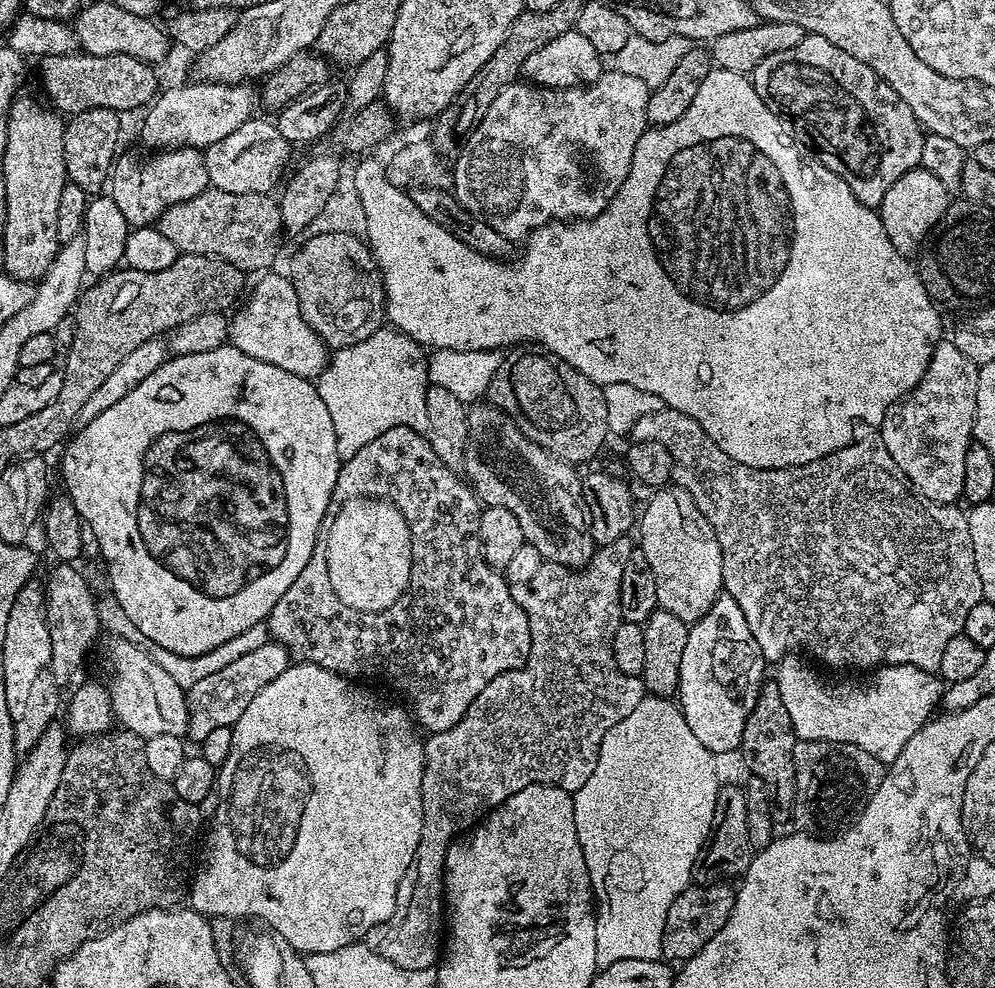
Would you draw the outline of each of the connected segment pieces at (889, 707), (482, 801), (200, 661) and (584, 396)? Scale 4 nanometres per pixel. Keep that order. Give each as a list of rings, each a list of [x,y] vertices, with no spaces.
[[[796,654],[785,656],[775,668],[774,683],[778,686],[778,694],[782,694],[782,703],[790,714],[797,740],[850,742],[850,746],[859,746],[866,750],[866,754],[874,754],[874,758],[878,758],[886,766],[892,764],[898,754],[902,754],[906,742],[910,742],[910,738],[918,734],[923,724],[933,719],[934,713],[942,704],[942,681],[939,675],[909,664],[886,664],[883,668],[875,669],[871,673],[872,681],[869,684],[851,684],[848,680],[835,684],[832,680],[823,680],[807,659]]]
[[[619,536],[614,542],[597,547],[593,551],[592,559],[579,570],[573,570],[561,564],[549,564],[546,562],[538,569],[538,574],[534,574],[534,578],[530,578],[530,582],[511,585],[514,602],[518,602],[518,606],[522,606],[530,626],[530,638],[532,641],[530,642],[530,654],[524,662],[524,667],[515,668],[512,672],[498,674],[498,678],[494,678],[490,682],[490,686],[486,686],[486,690],[482,690],[482,694],[478,694],[478,698],[474,698],[474,702],[466,710],[464,717],[454,727],[445,732],[433,732],[424,740],[424,773],[422,774],[424,825],[422,826],[422,838],[418,842],[418,850],[414,850],[412,866],[406,870],[406,874],[398,886],[394,914],[390,914],[390,918],[386,918],[386,922],[371,928],[363,938],[363,943],[367,944],[370,950],[374,950],[374,954],[394,962],[394,966],[402,966],[402,970],[422,970],[423,968],[432,968],[441,959],[442,925],[446,920],[446,909],[444,907],[444,859],[446,858],[446,850],[449,844],[457,836],[477,823],[481,817],[498,807],[503,800],[510,798],[510,794],[514,794],[526,786],[531,784],[549,784],[550,786],[558,786],[562,790],[573,794],[582,786],[586,786],[590,774],[594,774],[594,766],[600,753],[600,743],[604,741],[604,735],[615,724],[622,722],[622,718],[626,718],[626,714],[630,714],[630,710],[634,710],[634,706],[638,706],[638,702],[644,700],[646,689],[643,679],[640,676],[624,676],[622,670],[618,670],[618,666],[614,666],[614,658],[612,657],[614,630],[618,630],[618,626],[622,623],[619,612],[619,586],[621,585],[622,574],[625,572],[626,562],[629,561],[630,554],[634,549],[633,541],[632,543],[630,541],[631,539],[628,536]]]
[[[105,594],[103,597],[101,595],[96,601],[96,609],[101,629],[109,631],[108,634],[111,637],[130,642],[130,646],[138,646],[138,650],[142,650],[154,663],[162,666],[162,670],[166,670],[166,674],[170,674],[170,678],[174,678],[174,682],[178,682],[178,686],[182,686],[185,690],[194,686],[194,682],[208,677],[209,674],[214,674],[217,670],[222,670],[225,666],[230,666],[230,662],[234,662],[237,658],[243,658],[245,654],[258,650],[258,646],[267,644],[270,640],[267,623],[262,623],[258,626],[250,626],[250,630],[242,630],[242,634],[230,638],[230,642],[222,642],[222,646],[214,646],[214,650],[206,650],[206,654],[183,656],[174,654],[174,650],[166,650],[166,646],[158,646],[158,642],[150,642],[150,638],[146,638],[146,634],[142,634],[142,630],[138,630],[138,626],[134,626],[134,622],[130,622],[126,610],[122,610],[118,606],[116,596]]]
[[[505,351],[486,396],[495,408],[503,408],[530,442],[538,442],[567,464],[581,466],[594,459],[604,439],[609,439],[603,387],[590,382],[586,374],[578,374],[574,366],[562,362],[553,352]]]

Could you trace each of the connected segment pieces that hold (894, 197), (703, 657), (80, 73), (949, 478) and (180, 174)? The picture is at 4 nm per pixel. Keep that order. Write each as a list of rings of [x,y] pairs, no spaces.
[[[919,167],[902,174],[902,178],[898,178],[898,182],[886,190],[886,198],[882,198],[878,209],[882,230],[886,230],[886,238],[894,242],[894,250],[903,256],[915,257],[949,203],[949,188],[942,186],[942,182],[938,182],[930,170]]]
[[[721,594],[714,606],[695,620],[688,630],[686,647],[682,649],[682,670],[678,670],[678,707],[686,718],[686,726],[714,754],[720,752],[735,753],[740,746],[742,730],[746,726],[746,718],[750,718],[750,710],[754,710],[754,702],[760,696],[760,686],[765,683],[764,667],[766,661],[762,650],[758,650],[758,642],[754,642],[754,634],[750,634],[750,626],[746,626],[746,617],[738,607],[738,602],[726,594]]]
[[[59,54],[41,59],[38,66],[40,80],[44,83],[44,92],[48,95],[47,103],[57,113],[68,112],[69,117],[99,108],[127,114],[135,108],[143,109],[152,104],[158,95],[157,69],[138,58],[130,58],[130,54]]]
[[[941,342],[916,389],[894,404],[878,425],[878,439],[890,450],[890,458],[898,462],[898,470],[930,502],[956,504],[964,495],[962,478],[966,474],[966,450],[973,443],[977,386],[978,365],[970,362],[958,346]]]
[[[189,146],[175,147],[157,151],[160,153],[149,160],[143,160],[140,156],[120,154],[112,164],[112,174],[108,178],[106,192],[132,228],[155,225],[161,214],[170,210],[170,206],[178,206],[178,202],[190,202],[190,198],[198,198],[198,194],[210,187],[203,151]]]

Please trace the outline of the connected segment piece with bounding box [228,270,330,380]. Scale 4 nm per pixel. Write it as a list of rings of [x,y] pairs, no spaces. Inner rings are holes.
[[[276,270],[260,278],[252,293],[251,288],[247,293],[248,301],[246,296],[235,309],[236,317],[231,317],[228,325],[231,347],[242,350],[242,354],[250,354],[250,358],[258,358],[258,362],[270,362],[270,366],[290,370],[290,374],[298,374],[307,380],[319,377],[328,364],[330,349],[302,318],[302,310],[298,310],[298,294],[294,294],[291,279],[287,275],[279,276]]]

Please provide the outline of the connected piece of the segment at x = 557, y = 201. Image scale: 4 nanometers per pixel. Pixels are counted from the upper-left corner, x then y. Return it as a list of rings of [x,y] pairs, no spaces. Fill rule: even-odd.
[[[617,70],[601,71],[593,84],[581,88],[541,88],[531,82],[508,84],[468,133],[455,157],[457,202],[465,212],[494,226],[510,242],[527,240],[543,224],[592,219],[626,182],[634,146],[638,146],[638,138],[649,127],[646,118],[649,91],[641,78]]]

